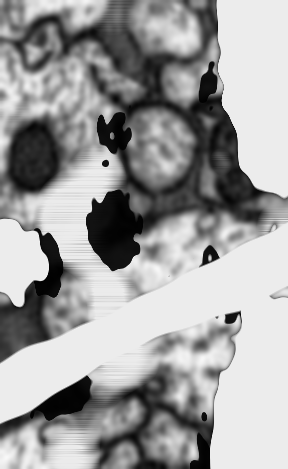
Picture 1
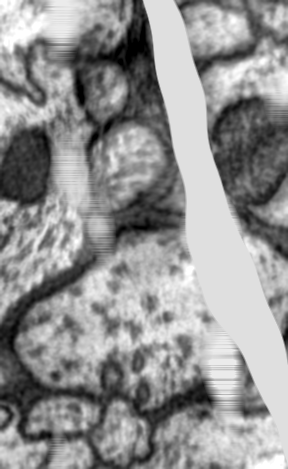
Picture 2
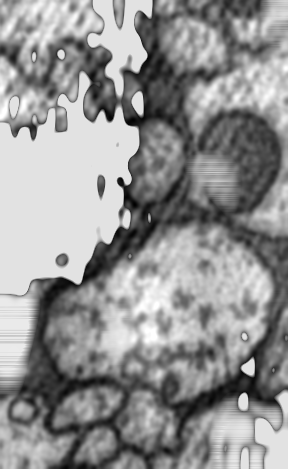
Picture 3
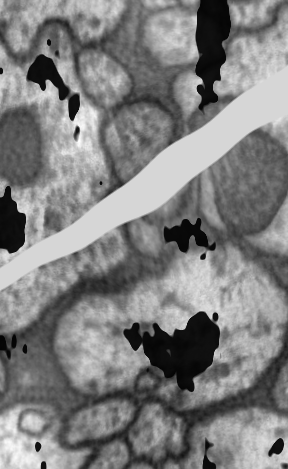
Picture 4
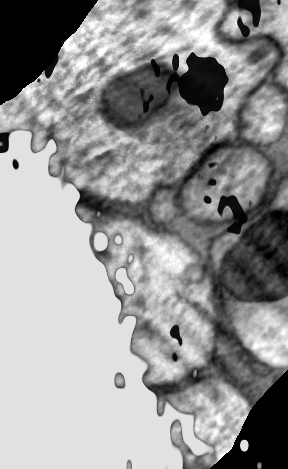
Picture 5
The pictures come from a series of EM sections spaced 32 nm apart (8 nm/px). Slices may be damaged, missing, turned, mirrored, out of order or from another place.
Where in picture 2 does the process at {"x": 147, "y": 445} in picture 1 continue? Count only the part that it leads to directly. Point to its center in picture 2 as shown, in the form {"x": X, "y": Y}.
{"x": 123, "y": 437}

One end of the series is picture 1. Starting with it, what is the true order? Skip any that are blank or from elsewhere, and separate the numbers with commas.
1, 5, 4, 3, 2

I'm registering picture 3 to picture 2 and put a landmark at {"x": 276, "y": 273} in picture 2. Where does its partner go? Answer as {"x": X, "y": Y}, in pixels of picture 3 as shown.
{"x": 251, "y": 281}

